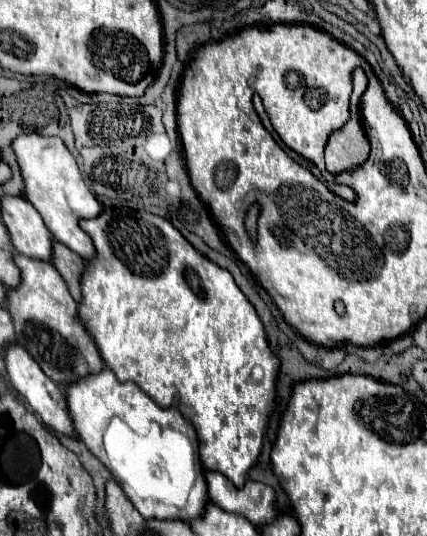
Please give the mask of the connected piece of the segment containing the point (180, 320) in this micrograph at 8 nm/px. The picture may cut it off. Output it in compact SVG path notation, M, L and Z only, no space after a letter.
M127 207L119 209L107 209L99 217L83 221L81 227L91 235L95 247L97 247L97 257L87 263L87 269L81 277L81 291L83 291L83 303L79 305L79 319L85 323L87 331L95 339L99 353L105 361L105 365L121 379L121 381L133 381L145 391L159 407L171 407L173 403L179 407L181 415L187 417L199 437L199 459L205 469L219 471L227 475L235 487L243 487L249 469L257 461L267 429L267 419L271 411L275 409L275 397L277 397L277 373L279 373L279 357L271 351L263 323L255 311L255 307L249 303L249 299L243 295L243 291L237 287L233 275L201 255L169 221L151 215L151 213L141 213L133 211Z

